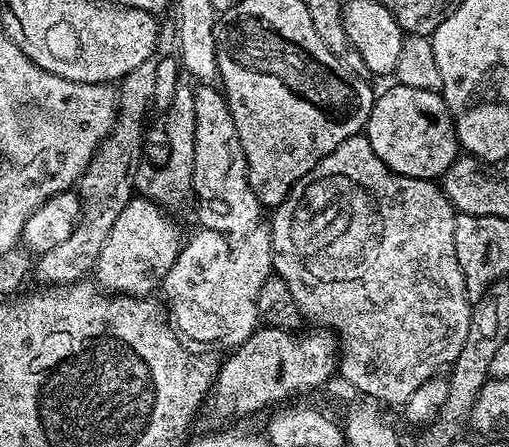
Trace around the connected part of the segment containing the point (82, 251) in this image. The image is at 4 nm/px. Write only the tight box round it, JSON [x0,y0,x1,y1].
[33,25,181,286]

